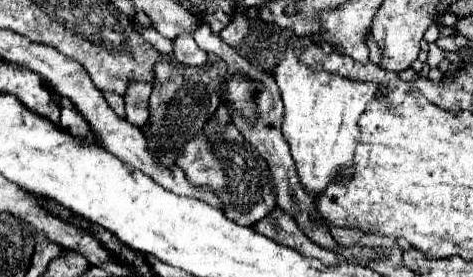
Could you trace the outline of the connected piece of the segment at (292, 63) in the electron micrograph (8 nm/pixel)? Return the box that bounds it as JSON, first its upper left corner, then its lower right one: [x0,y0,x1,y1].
[274,50,378,196]

